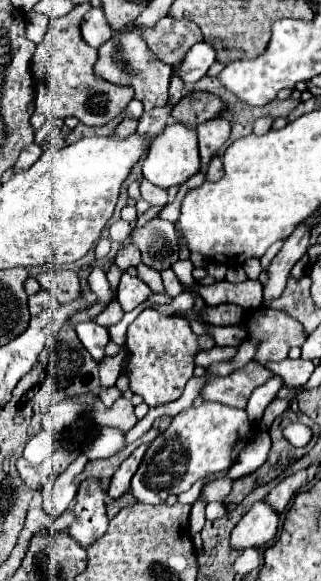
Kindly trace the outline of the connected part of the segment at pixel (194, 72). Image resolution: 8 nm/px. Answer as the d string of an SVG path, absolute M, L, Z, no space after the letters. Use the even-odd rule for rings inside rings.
M197 42L185 56L185 60L181 62L179 66L179 76L187 82L187 84L193 84L197 80L201 80L209 66L215 62L217 58L217 52L213 48L213 44L209 42Z

